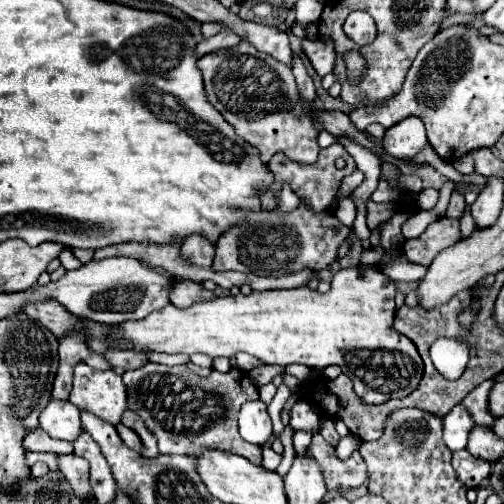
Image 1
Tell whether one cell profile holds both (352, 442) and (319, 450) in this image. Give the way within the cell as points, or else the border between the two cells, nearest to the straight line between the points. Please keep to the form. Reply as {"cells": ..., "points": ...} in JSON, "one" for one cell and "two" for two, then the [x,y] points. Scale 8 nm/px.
{"cells":"two","points":[[333,447],[335,455],[343,461],[348,460],[354,452],[359,451]]}

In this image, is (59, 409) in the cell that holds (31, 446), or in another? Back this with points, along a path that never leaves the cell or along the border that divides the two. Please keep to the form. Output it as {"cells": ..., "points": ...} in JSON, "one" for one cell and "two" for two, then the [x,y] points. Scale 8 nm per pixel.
{"cells":"two","points":[[39,427],[42,428],[43,431],[46,431],[47,435],[52,436],[52,438],[60,439],[63,441],[68,440],[68,442],[73,443]]}

